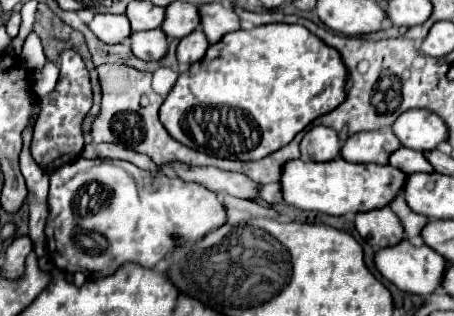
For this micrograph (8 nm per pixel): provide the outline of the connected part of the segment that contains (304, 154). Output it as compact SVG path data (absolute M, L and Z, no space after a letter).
M313 126L301 140L301 158L311 162L329 162L339 154L339 138L327 126Z

